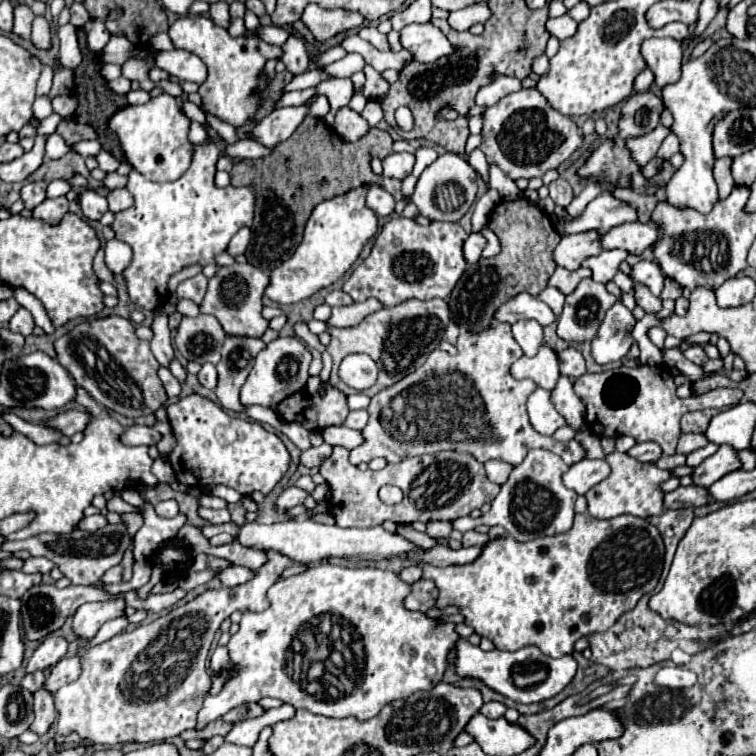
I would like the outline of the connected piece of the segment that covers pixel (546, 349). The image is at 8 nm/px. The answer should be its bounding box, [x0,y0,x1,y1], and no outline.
[512,346,560,390]

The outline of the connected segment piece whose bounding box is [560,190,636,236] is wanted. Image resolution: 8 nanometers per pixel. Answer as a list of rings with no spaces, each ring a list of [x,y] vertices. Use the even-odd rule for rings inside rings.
[[[604,190],[596,200],[592,200],[586,206],[580,218],[564,222],[560,234],[566,236],[566,234],[580,234],[594,230],[598,232],[598,236],[604,236],[606,232],[610,232],[610,228],[634,220],[636,220],[634,208],[626,206],[626,202],[618,202],[614,196],[610,196],[610,190]]]

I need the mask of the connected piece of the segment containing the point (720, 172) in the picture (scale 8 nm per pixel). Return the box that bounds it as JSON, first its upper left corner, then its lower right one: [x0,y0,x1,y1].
[714,158,736,198]

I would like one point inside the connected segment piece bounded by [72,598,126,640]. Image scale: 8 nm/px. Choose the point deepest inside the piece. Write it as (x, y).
(89, 617)

